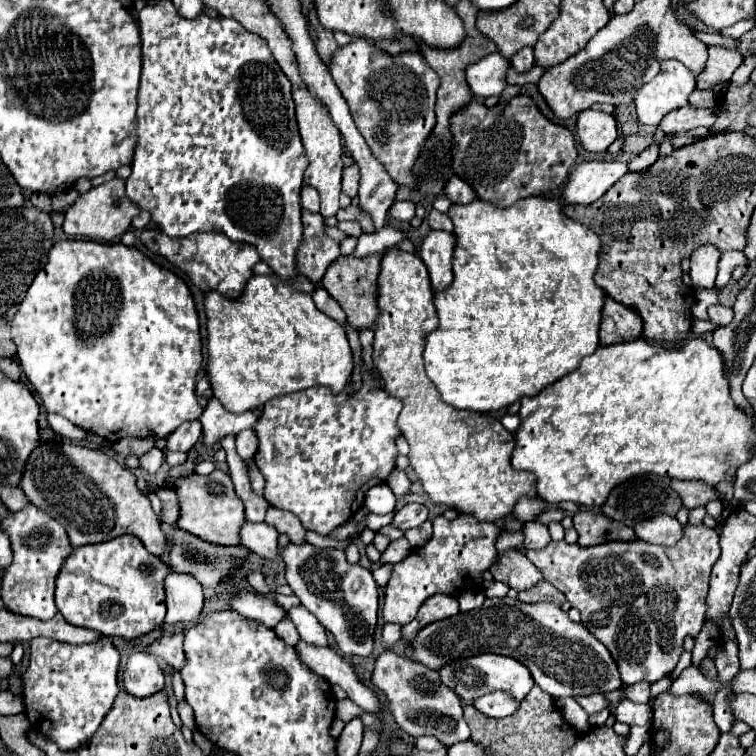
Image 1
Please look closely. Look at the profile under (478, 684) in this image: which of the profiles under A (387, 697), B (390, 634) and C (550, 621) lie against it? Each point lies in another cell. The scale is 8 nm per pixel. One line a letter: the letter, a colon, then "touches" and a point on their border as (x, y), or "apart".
A: touches (449, 687)
B: apart
C: touches (495, 653)

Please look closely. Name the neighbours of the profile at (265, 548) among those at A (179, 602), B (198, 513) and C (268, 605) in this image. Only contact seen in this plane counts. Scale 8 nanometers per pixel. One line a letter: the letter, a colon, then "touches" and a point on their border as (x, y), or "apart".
A: apart
B: touches (238, 531)
C: apart

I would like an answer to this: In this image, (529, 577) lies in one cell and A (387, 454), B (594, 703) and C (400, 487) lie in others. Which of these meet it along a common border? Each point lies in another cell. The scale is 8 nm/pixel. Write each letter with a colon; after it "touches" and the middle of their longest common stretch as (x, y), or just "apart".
A: apart
B: apart
C: apart

